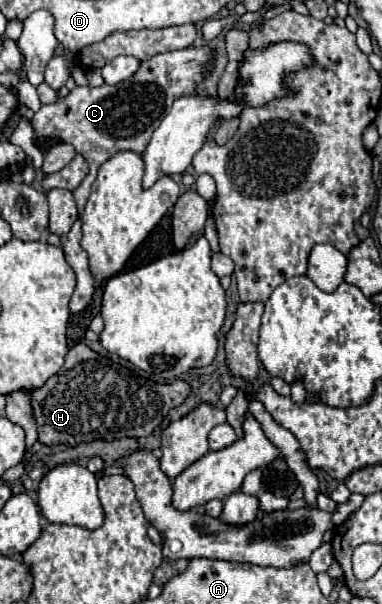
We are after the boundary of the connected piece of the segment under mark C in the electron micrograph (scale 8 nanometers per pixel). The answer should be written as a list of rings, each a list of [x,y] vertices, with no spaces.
[[[187,46],[181,50],[155,54],[151,60],[145,60],[129,80],[115,86],[103,84],[99,88],[77,86],[63,102],[41,106],[41,110],[35,112],[31,126],[39,138],[57,138],[71,144],[89,164],[89,174],[73,192],[79,212],[83,212],[99,166],[115,156],[115,152],[135,152],[141,156],[153,130],[171,110],[173,100],[179,96],[193,96],[197,86],[213,72],[215,58],[217,50],[211,46]]]

